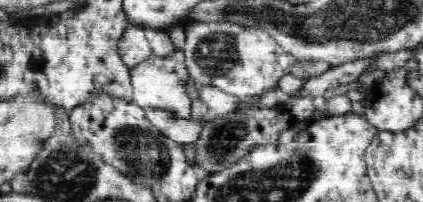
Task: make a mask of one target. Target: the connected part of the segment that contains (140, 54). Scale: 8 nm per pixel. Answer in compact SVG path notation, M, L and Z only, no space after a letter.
M130 25L118 39L118 51L124 64L132 69L153 53L142 27Z

